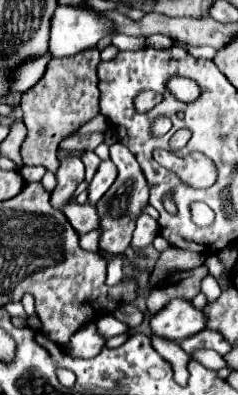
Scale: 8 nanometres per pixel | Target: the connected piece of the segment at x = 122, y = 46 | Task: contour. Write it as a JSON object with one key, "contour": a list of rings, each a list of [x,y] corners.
{"contour":[[[115,36],[113,38],[113,44],[119,48],[119,50],[139,50],[139,46],[145,44],[145,38],[135,38],[135,36]]]}

